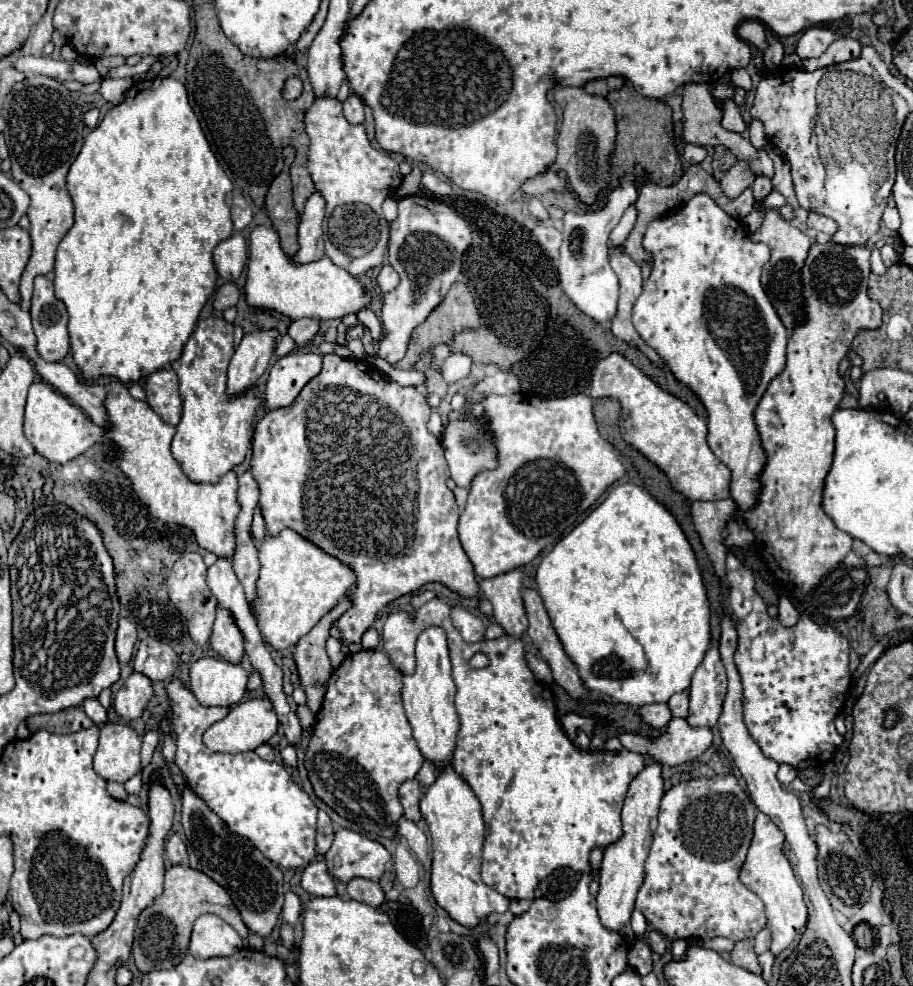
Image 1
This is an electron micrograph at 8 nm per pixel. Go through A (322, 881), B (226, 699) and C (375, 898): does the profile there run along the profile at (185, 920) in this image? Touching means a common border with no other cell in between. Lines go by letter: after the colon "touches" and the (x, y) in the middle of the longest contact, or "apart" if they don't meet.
A: apart
B: apart
C: apart

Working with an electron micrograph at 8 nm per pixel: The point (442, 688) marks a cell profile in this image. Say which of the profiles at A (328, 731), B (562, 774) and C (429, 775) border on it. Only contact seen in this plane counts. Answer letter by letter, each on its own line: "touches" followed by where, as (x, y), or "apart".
A: touches (408, 720)
B: touches (451, 674)
C: touches (432, 763)

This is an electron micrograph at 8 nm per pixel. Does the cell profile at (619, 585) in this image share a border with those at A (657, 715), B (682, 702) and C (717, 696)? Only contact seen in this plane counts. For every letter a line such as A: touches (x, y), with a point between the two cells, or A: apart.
A: touches (652, 703)
B: touches (676, 693)
C: touches (698, 666)

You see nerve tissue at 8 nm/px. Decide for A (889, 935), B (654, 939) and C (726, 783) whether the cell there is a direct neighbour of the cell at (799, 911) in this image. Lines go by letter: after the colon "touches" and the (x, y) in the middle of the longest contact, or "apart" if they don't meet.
A: apart
B: apart
C: touches (742, 867)

